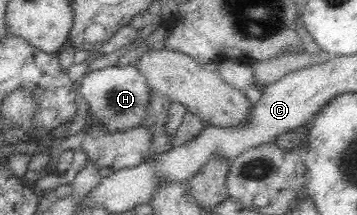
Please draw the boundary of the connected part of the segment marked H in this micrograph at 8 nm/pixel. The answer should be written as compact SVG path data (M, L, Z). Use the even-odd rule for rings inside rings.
M115 64L105 69L86 71L81 80L80 93L88 106L84 129L100 126L108 132L119 132L141 125L149 106L149 86L135 65Z

